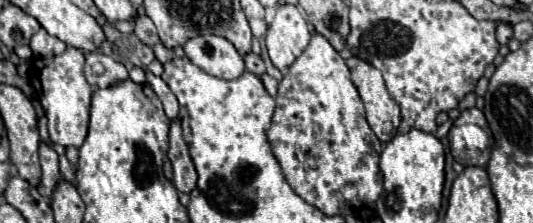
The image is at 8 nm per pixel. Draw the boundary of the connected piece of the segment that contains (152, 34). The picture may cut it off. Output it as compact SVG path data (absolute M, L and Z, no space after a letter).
M138 16L134 22L134 34L140 38L140 42L144 42L146 46L154 46L158 42L156 36L156 26L148 16Z

